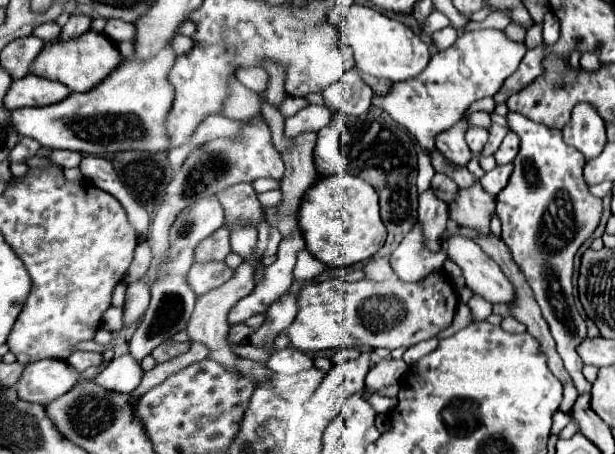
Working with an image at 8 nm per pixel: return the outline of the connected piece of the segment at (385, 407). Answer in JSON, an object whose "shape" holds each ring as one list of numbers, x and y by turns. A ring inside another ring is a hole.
{"shape":[[376,393,376,395,370,395,368,399,378,413,388,413,388,411,392,411,392,407,396,407,396,399,392,399,392,397,382,397]]}

